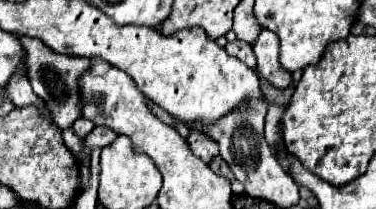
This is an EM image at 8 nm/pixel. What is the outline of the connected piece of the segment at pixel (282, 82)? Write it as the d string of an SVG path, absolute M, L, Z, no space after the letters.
M262 30L252 44L256 56L256 74L266 78L276 88L286 88L292 78L278 62L278 38L270 30Z

